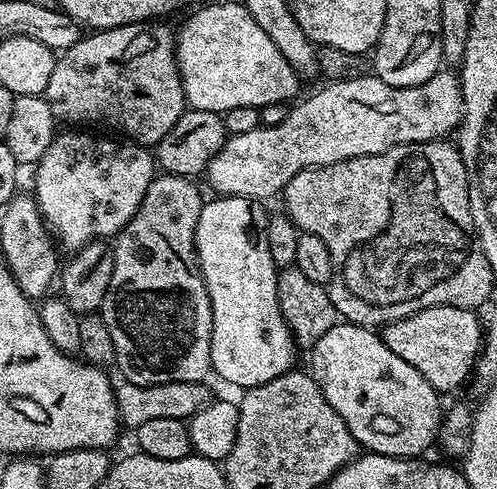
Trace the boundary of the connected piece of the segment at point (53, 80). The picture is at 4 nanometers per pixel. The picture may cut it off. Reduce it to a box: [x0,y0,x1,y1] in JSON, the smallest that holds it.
[44,21,186,147]

